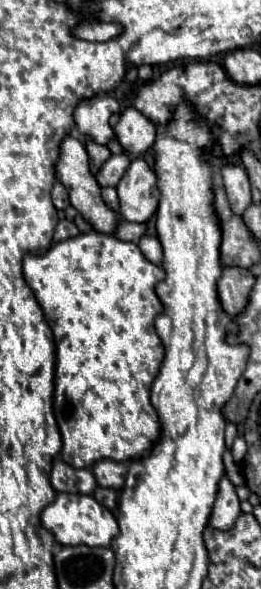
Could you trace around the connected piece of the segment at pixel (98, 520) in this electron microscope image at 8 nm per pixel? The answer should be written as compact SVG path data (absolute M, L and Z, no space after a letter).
M58 493L56 499L42 511L42 525L54 533L60 545L88 545L88 547L108 547L110 541L120 533L114 515L102 507L92 495L82 493Z

